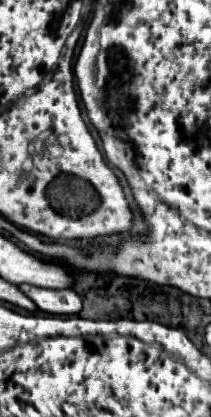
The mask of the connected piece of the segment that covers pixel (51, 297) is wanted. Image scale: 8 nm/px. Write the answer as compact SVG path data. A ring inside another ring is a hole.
M18 284L18 288L42 310L48 314L58 314L58 316L70 316L78 314L82 308L80 296L72 288L62 288L62 290L52 290L52 288L38 288L32 284Z

